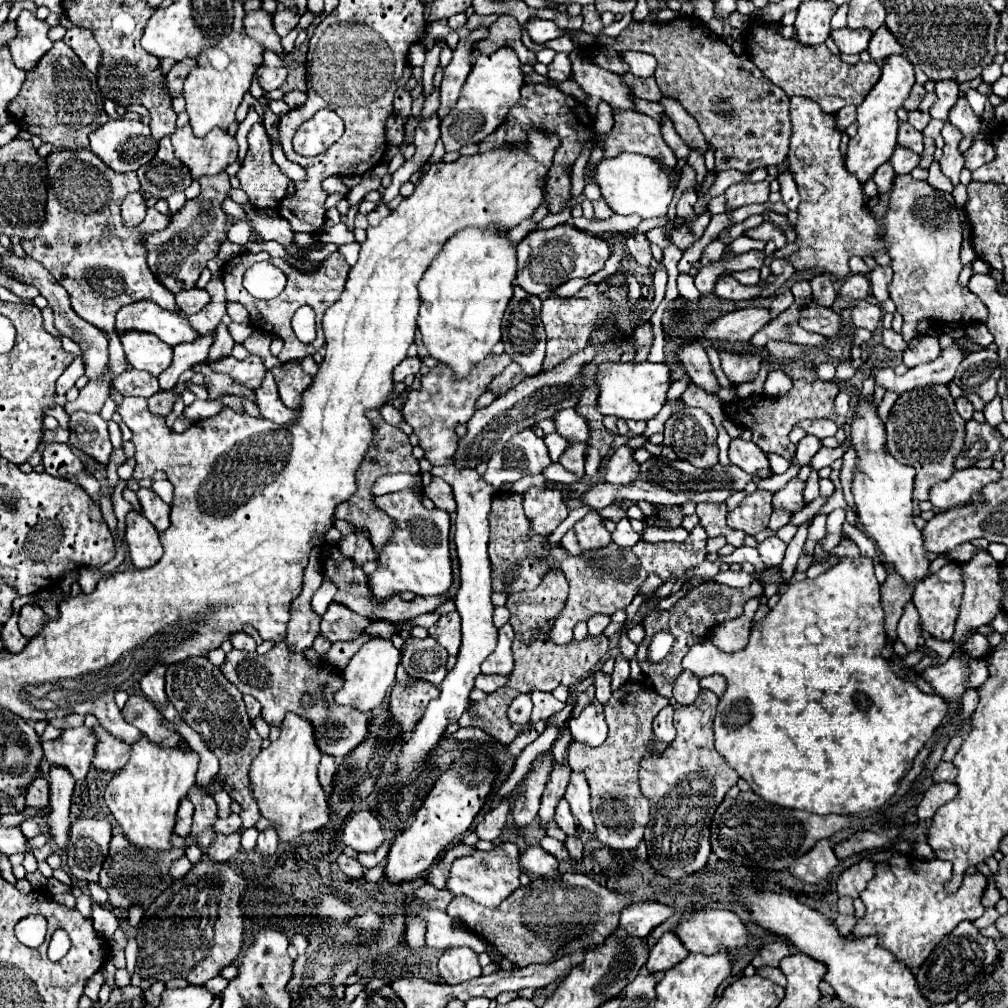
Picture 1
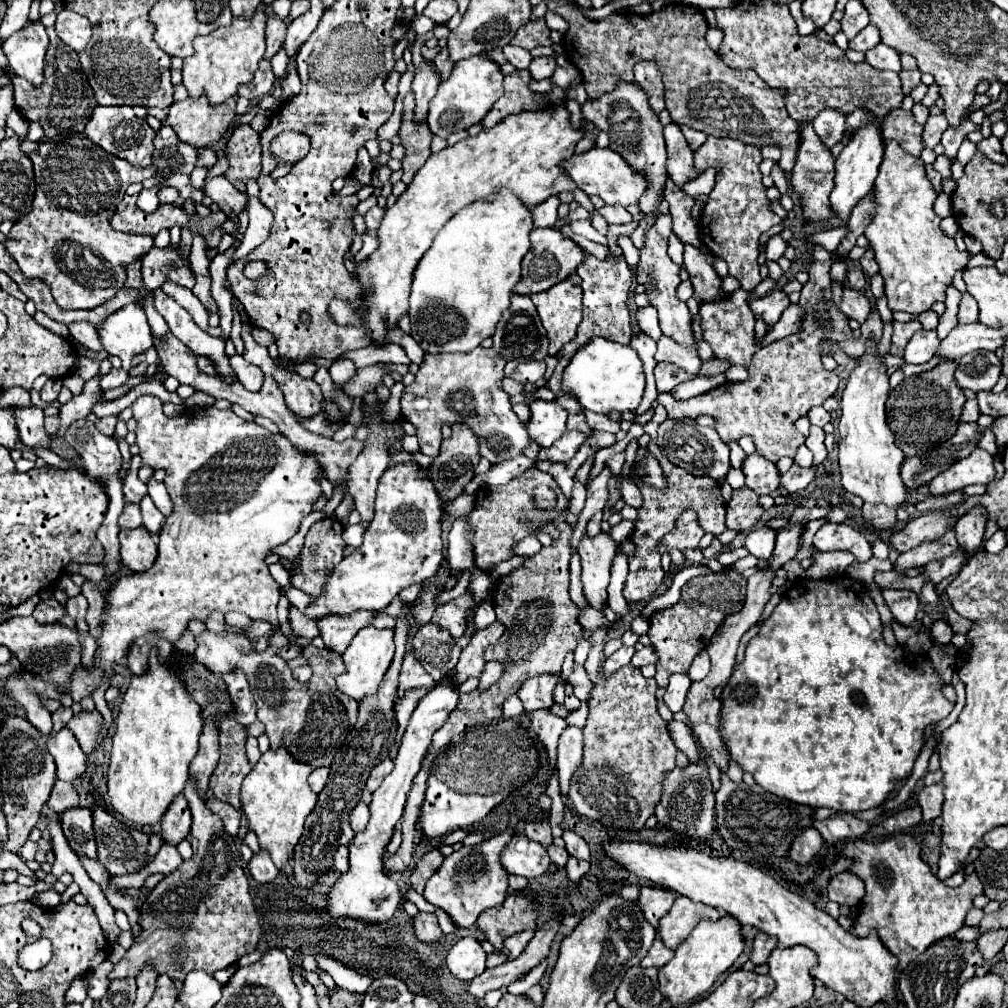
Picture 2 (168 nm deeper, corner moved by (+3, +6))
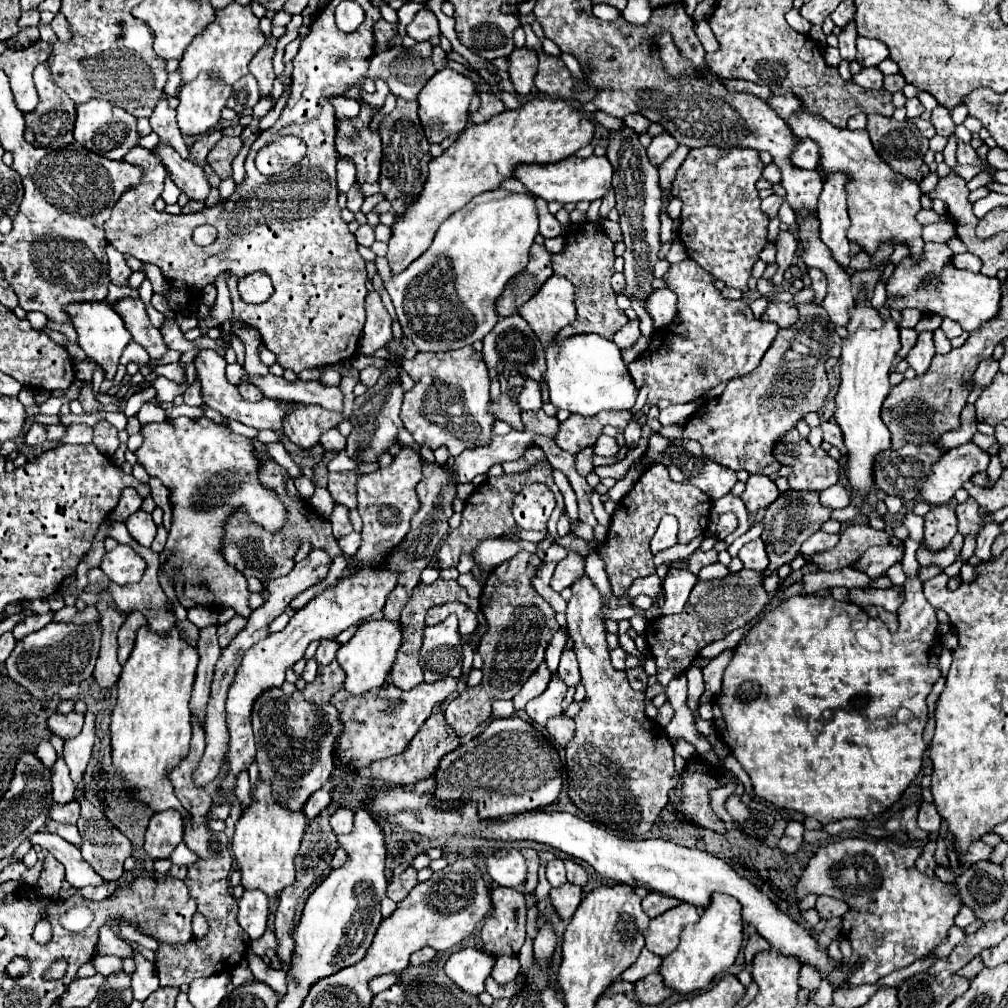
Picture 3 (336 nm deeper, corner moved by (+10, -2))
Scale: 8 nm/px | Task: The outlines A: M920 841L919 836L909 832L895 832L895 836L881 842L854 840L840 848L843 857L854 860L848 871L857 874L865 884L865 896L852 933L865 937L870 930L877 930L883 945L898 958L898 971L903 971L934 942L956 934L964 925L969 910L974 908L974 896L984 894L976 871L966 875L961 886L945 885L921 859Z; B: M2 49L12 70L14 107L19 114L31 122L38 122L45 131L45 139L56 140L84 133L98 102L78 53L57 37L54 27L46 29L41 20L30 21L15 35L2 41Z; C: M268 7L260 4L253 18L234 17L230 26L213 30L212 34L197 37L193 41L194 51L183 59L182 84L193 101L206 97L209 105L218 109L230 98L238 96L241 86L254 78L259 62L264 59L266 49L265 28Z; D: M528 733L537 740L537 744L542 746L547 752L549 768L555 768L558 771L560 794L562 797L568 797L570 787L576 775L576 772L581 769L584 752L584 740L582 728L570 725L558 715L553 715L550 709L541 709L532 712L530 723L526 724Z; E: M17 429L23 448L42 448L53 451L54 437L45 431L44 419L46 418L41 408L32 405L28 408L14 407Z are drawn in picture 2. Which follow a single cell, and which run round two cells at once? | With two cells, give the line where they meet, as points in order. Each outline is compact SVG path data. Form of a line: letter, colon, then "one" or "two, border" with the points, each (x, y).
A: one
B: two, border (46, 29), (49, 42), (43, 61), (42, 81), (33, 84), (25, 77), (13, 75)
C: one
D: two, border (567, 724), (558, 737), (556, 766)
E: one

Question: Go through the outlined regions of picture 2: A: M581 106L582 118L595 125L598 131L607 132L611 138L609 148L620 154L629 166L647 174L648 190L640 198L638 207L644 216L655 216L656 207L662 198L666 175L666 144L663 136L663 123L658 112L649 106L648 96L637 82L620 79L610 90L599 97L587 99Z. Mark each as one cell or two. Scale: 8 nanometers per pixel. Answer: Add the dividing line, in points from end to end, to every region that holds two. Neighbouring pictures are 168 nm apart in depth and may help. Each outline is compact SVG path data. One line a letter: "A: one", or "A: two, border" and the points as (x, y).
A: one

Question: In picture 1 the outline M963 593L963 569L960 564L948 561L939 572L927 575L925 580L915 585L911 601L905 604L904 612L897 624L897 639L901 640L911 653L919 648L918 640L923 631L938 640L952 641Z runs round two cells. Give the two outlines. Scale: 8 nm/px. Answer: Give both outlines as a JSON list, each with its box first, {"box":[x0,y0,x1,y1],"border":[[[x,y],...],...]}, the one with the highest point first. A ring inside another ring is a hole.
[{"box":[911,561,963,641],"border":[[[948,561],[939,572],[927,575],[925,580],[917,583],[911,601],[918,611],[922,630],[938,640],[952,641],[963,593],[963,569],[956,562]]]},{"box":[897,601,923,652],"border":[[[912,601],[905,604],[904,612],[897,624],[897,639],[904,643],[909,652],[915,652],[918,647],[918,640],[923,630],[920,625],[918,611]]]}]

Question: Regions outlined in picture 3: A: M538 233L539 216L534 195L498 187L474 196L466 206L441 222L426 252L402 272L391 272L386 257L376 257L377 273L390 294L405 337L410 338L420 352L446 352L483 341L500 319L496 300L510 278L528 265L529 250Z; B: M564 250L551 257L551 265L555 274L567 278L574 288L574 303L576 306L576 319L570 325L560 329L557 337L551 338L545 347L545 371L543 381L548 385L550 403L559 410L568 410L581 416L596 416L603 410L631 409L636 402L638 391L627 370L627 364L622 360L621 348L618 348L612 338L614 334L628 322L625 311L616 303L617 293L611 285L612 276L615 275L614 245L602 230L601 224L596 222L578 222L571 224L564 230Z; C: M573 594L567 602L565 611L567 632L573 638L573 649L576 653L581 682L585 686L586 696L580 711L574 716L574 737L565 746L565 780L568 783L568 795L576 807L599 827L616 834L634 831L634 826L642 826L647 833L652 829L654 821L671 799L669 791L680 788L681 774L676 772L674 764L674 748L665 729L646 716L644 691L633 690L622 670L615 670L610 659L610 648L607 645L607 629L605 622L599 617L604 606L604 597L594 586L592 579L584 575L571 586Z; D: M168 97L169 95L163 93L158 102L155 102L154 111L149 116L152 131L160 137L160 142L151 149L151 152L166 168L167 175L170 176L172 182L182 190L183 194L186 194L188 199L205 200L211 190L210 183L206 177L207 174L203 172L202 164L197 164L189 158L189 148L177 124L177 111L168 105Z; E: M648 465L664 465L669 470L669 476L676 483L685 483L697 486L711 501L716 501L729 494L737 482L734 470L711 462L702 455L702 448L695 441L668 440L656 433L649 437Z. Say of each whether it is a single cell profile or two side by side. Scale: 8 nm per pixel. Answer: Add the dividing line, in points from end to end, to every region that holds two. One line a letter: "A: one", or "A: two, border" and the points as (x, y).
A: one
B: two, border (557, 337), (563, 338), (578, 333), (595, 332), (611, 340)
C: one
D: two, border (160, 139), (165, 140), (182, 158), (189, 158)
E: one

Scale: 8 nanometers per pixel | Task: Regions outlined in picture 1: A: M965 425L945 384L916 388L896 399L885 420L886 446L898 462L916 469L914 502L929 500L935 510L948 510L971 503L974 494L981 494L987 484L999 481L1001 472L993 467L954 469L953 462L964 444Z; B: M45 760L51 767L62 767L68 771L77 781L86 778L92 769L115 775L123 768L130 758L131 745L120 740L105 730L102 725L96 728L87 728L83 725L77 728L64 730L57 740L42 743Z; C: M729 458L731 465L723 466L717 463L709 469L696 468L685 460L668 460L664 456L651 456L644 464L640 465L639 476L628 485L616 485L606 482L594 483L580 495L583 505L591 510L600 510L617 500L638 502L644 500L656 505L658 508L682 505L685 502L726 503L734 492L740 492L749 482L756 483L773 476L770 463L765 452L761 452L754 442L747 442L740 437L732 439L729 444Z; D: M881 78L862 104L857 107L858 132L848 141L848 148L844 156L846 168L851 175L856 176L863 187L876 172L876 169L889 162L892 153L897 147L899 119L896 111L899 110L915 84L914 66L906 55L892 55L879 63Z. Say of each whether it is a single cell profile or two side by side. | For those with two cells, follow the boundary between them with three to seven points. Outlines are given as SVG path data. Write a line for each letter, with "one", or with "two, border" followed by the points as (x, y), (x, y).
A: two, border (955, 470), (945, 480), (939, 481), (929, 490), (929, 499)
B: two, border (91, 728), (92, 735), (95, 738), (94, 754), (90, 764), (92, 768)
C: two, border (731, 464), (737, 465), (758, 479)
D: one

